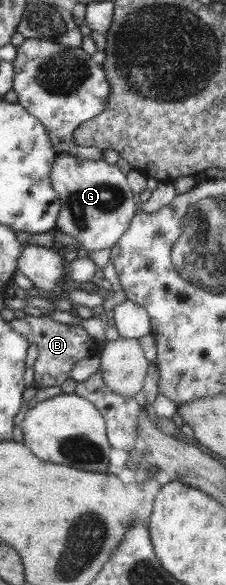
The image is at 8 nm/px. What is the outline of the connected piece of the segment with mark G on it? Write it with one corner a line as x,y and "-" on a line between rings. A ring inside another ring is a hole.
69,152
56,153
49,173
50,186
58,196
59,206
54,227
74,237
85,252
113,248
130,227
135,213
133,192
129,191
125,175
103,159
82,159

